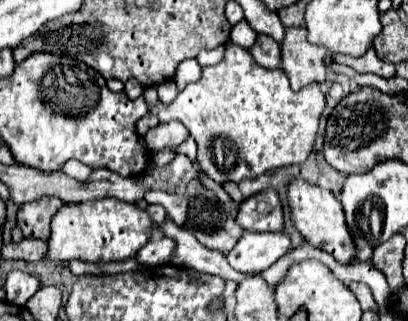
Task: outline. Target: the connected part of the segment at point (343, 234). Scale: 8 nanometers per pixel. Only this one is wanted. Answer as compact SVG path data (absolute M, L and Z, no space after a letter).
M293 180L289 184L289 206L291 206L295 228L303 234L303 238L309 244L325 250L337 262L351 262L353 258L357 258L355 244L351 240L351 234L347 232L345 212L341 208L341 202L331 192L327 192L319 186L313 186L305 180Z

